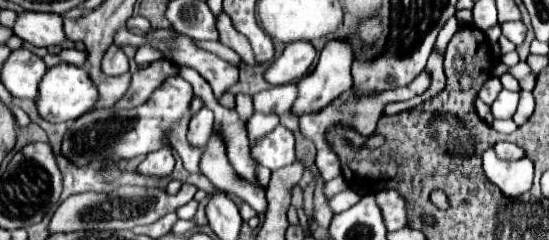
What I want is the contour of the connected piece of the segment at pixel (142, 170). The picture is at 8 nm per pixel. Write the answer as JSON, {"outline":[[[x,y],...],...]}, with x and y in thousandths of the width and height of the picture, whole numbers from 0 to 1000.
{"outline":[[[301,583],[297,608],[275,642],[253,683],[250,717],[253,725],[275,725],[275,733],[308,733],[315,717],[319,658],[311,642],[311,600]]]}

